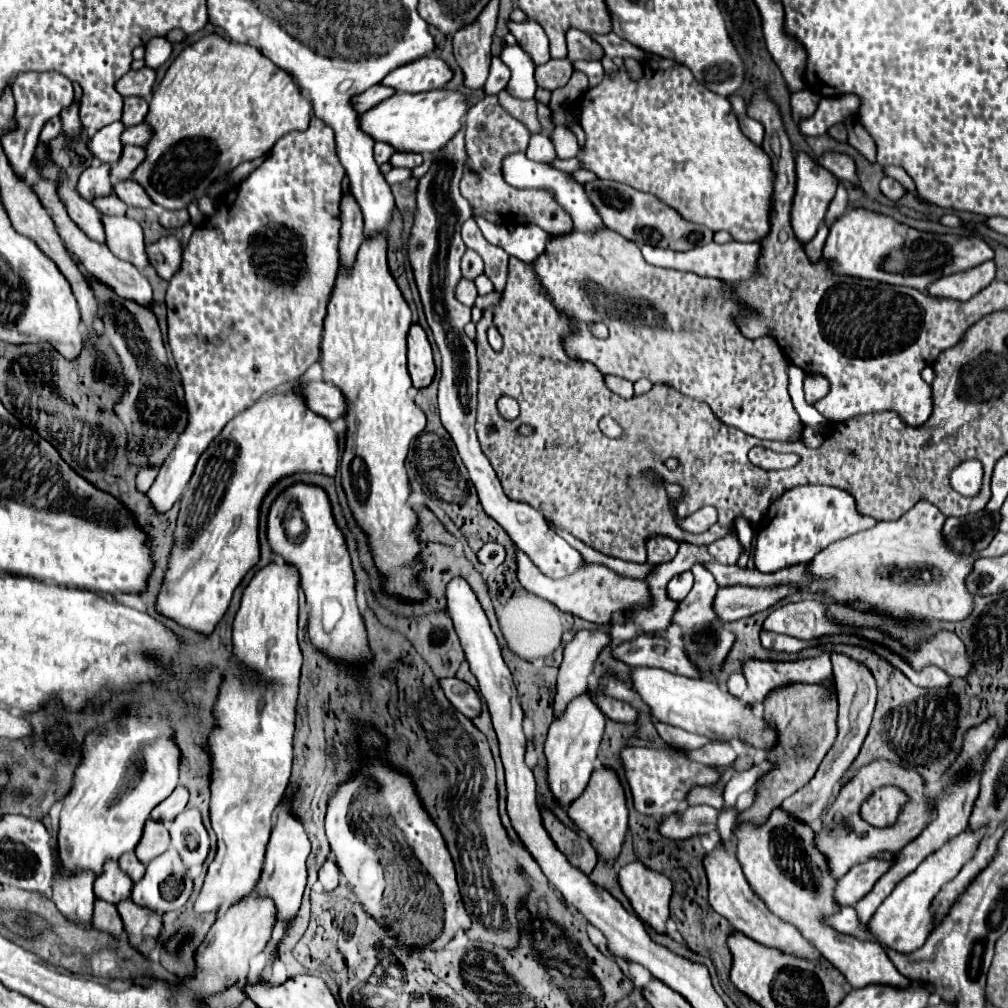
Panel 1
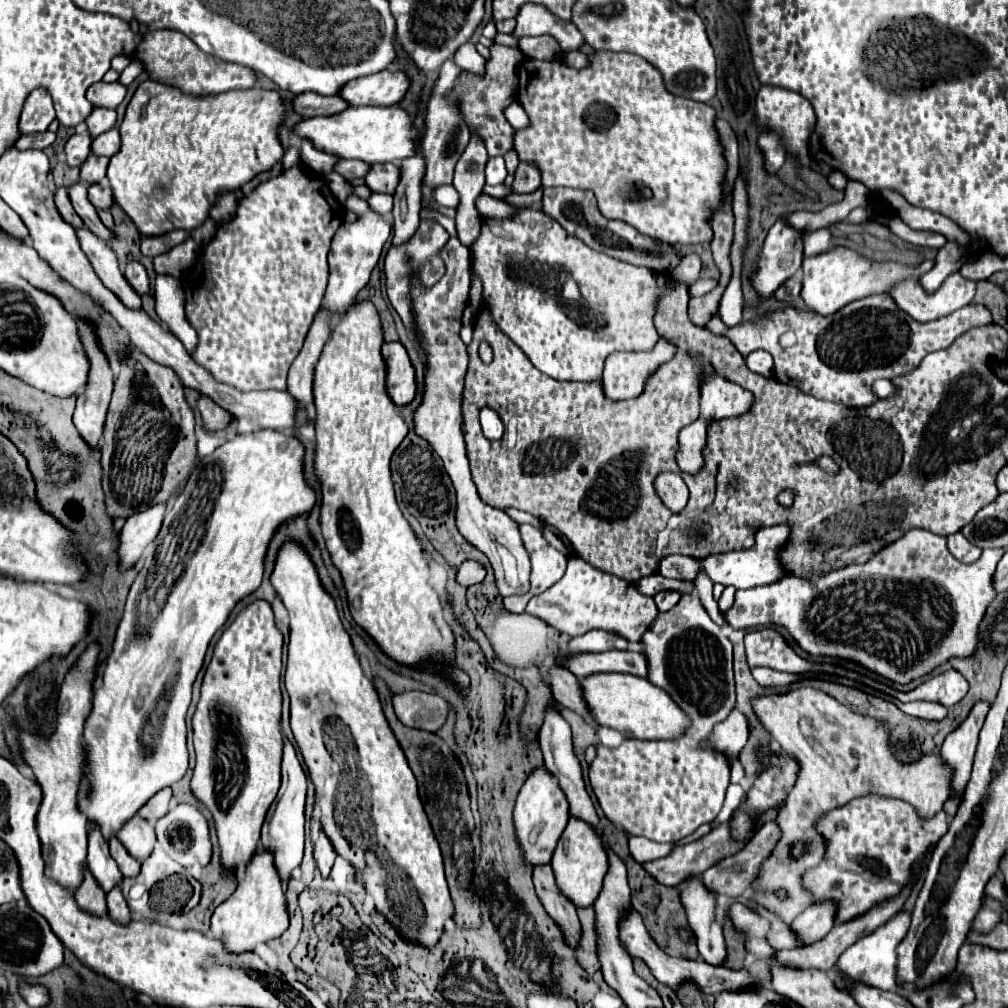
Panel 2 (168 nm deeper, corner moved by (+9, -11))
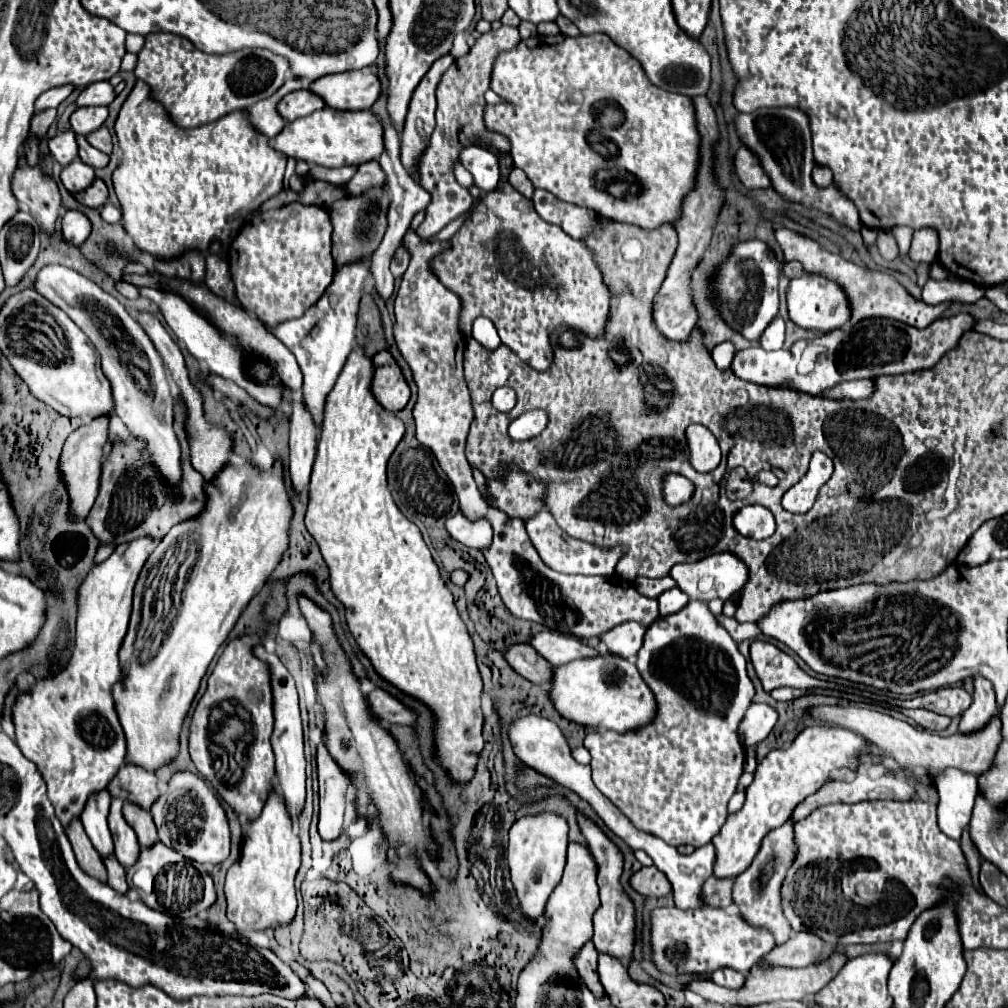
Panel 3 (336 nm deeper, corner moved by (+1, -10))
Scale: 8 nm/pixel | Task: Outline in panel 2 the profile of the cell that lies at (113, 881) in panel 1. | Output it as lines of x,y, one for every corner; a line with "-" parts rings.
91,822
89,830
87,830
87,864
105,892
109,892
123,878
115,860
109,854
109,844
103,838
103,834
95,822

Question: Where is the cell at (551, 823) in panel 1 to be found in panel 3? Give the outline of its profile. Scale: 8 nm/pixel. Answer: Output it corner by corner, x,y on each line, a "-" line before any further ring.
585,943
575,959
579,975
585,979
585,985
595,993
603,995
603,985
599,983
599,973
597,973
597,949
593,943

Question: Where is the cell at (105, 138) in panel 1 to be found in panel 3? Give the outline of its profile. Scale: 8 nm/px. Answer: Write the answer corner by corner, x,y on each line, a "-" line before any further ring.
65,131
65,133
59,133
57,137
53,137
49,141
49,149
51,149
51,155
65,167
67,163
71,163
77,153
79,153
79,145
77,145
77,135
73,131

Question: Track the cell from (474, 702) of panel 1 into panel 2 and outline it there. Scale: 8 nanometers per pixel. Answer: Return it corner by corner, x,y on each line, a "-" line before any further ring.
403,692
391,696
397,718
417,730
435,732
443,726
447,716
447,704
437,694
427,692

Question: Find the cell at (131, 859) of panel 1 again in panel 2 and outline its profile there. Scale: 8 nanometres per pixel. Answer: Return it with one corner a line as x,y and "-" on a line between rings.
113,836
109,846
111,846
111,856
119,866
119,872
123,876
137,876
139,874
139,862
135,862
135,858
127,852
127,848
121,844
121,840

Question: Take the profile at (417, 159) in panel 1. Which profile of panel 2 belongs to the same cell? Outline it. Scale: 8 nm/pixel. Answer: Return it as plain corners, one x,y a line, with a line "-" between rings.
393,162
371,164
369,172
365,174
365,186
371,192
393,194
395,192
395,184
399,184
399,168

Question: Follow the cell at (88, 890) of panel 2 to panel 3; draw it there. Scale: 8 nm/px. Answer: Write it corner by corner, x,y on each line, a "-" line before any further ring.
75,819
75,821
67,827
67,837
69,837
71,845
73,845
73,851
75,851
75,857
77,857
79,867
81,867
87,875
91,875
91,877
99,879
101,883
105,883
105,881
107,881
107,869
103,867
103,859
99,857
99,853
97,853
95,847
91,845
91,841
89,841
89,837
85,835
85,829
83,829
83,825
81,825
79,819

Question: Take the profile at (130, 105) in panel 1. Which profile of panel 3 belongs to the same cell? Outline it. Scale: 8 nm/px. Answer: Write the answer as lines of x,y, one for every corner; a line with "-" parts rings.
79,107
71,115
71,129
79,135
89,135
103,127
107,119
107,107

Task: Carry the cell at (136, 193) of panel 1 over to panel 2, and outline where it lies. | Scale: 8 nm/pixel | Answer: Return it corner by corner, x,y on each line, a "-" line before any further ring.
91,184
89,186
89,202
97,208
97,210
109,210
113,204
113,196
111,190
103,184

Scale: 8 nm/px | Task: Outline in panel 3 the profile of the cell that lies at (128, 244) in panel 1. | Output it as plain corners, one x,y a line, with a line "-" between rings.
75,159
73,163
69,163
63,169
61,181
63,181
63,185
67,187
69,193
79,193
95,181
95,171
89,165
81,163
81,159

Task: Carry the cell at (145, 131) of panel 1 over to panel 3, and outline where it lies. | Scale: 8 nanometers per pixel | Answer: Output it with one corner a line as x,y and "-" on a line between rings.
101,127
101,129
97,129
95,133
91,133
91,135
87,137
87,141
89,141
95,149
111,155
111,133
107,131
107,127

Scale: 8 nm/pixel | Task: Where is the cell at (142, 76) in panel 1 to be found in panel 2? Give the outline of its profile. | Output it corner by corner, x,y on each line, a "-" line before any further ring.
97,82
97,84
91,84
91,86
87,88
85,98
87,98
93,106
115,110
115,108
121,104
121,100
125,98
125,92
127,92
127,88
121,86
119,82
113,82
113,84

